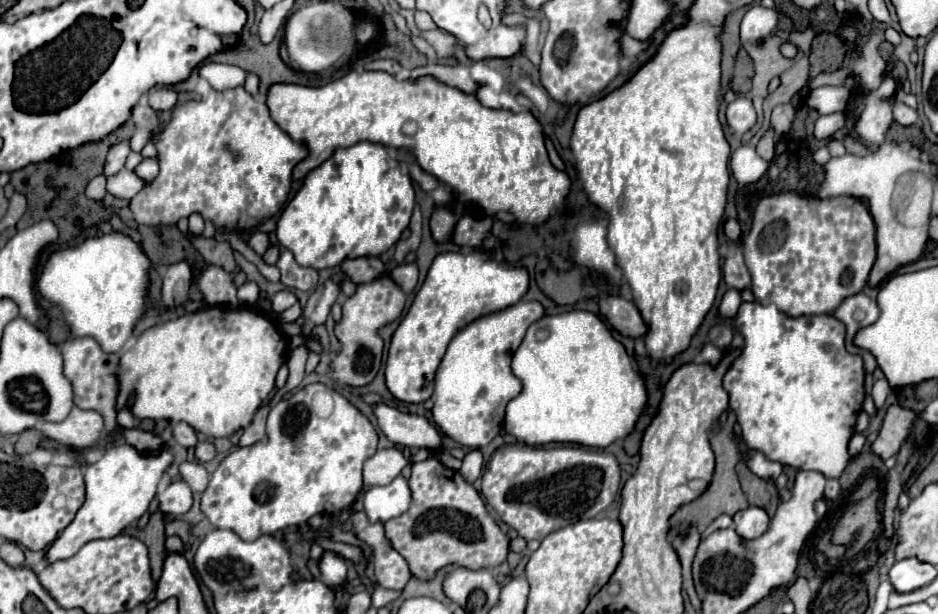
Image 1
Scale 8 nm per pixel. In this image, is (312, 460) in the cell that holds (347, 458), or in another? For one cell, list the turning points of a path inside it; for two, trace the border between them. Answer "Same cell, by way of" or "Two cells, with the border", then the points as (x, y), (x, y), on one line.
Same cell, by way of (330, 457)

